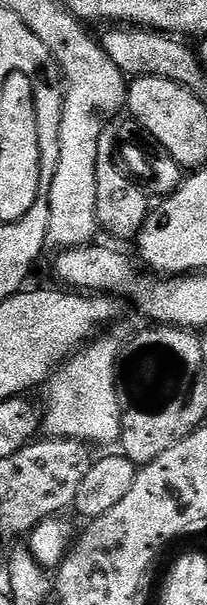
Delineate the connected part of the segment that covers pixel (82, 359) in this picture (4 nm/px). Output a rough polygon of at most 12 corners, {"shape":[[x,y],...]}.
{"shape":[[92,338],[45,384],[41,427],[118,444],[121,343]]}

